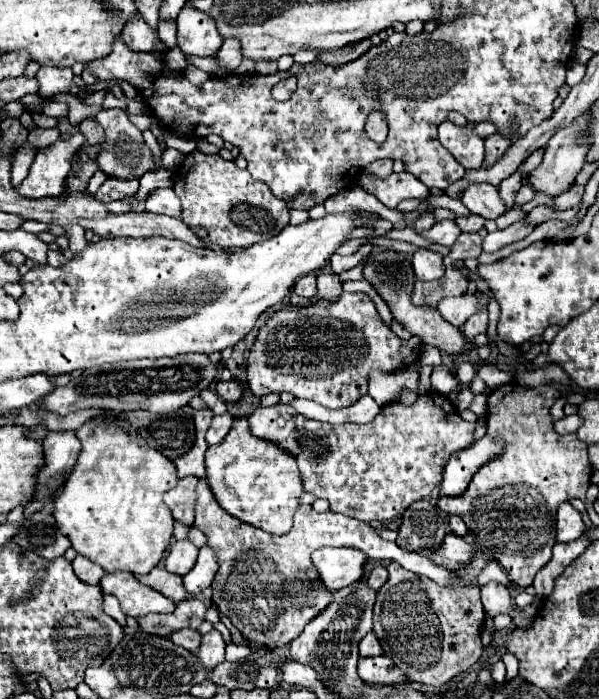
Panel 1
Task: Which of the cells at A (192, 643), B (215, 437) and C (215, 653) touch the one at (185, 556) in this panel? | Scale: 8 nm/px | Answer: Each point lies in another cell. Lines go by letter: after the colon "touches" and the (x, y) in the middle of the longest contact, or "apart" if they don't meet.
A: apart
B: apart
C: apart

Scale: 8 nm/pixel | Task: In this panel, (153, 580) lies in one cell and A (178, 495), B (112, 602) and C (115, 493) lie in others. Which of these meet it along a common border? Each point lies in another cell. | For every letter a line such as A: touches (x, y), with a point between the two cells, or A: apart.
A: apart
B: apart
C: touches (149, 572)

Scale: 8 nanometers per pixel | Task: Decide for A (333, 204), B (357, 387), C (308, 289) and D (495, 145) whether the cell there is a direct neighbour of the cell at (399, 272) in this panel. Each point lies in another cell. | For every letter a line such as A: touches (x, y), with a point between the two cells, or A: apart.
A: apart
B: touches (419, 337)
C: apart
D: apart

